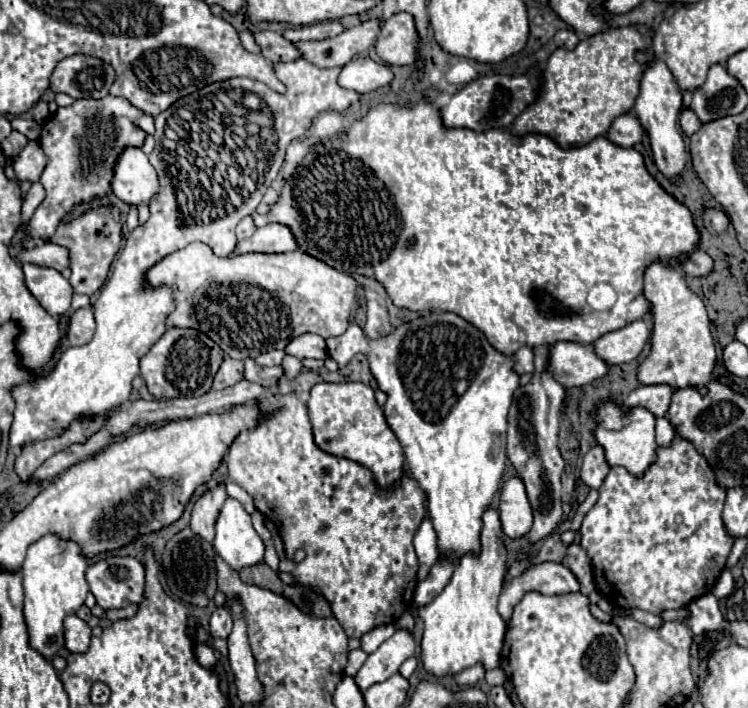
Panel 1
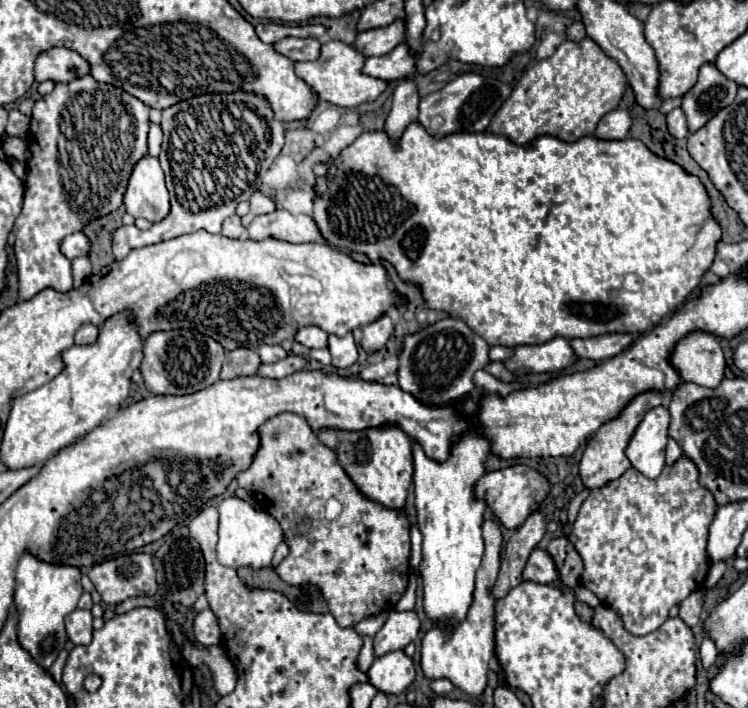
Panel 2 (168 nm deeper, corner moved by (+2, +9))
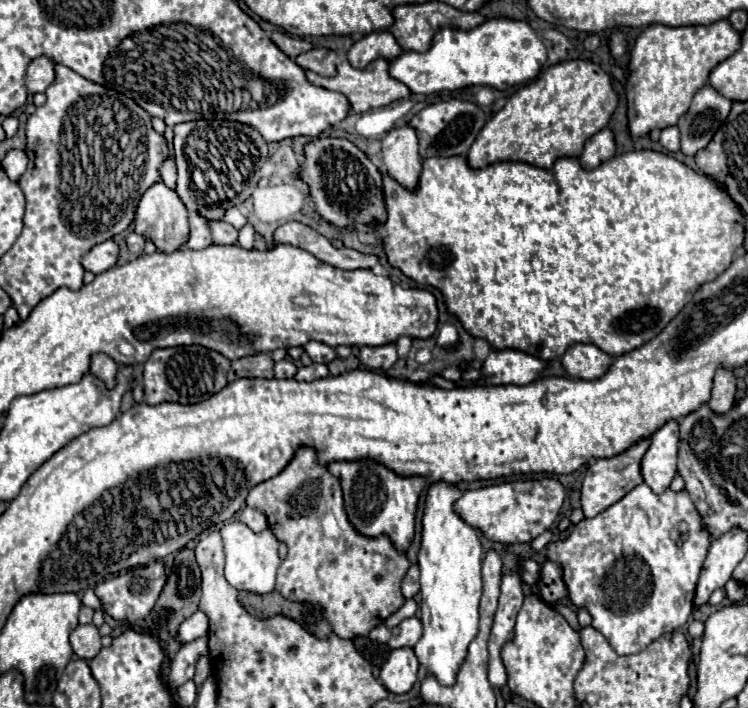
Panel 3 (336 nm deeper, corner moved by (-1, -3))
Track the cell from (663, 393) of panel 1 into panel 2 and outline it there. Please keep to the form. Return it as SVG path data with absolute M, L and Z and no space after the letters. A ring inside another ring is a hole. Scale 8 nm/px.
M647 390L647 392L641 392L637 394L615 418L607 420L593 436L591 440L587 442L585 446L585 452L583 452L583 458L579 462L579 476L583 480L583 484L593 490L593 488L599 488L601 484L609 482L609 480L615 480L617 476L621 476L621 472L625 472L625 468L629 468L629 460L625 456L625 440L633 434L633 428L637 428L637 424L641 422L641 416L649 410L649 408L655 408L655 406L661 406L663 404L663 392L657 392L657 390Z

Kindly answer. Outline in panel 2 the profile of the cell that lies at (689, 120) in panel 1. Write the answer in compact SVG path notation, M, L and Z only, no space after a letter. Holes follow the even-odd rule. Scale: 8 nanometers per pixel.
M675 108L667 114L667 128L669 132L675 136L675 138L685 138L689 134L689 128L687 128L687 118L683 114L681 108Z

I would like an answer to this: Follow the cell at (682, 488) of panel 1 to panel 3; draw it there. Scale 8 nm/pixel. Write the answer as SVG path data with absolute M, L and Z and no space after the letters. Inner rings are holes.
M646 484L636 486L628 496L594 518L578 522L566 540L550 542L546 558L560 564L568 600L592 616L592 626L606 636L618 654L642 652L652 640L674 632L692 616L694 588L710 546L710 536L686 490L654 494Z

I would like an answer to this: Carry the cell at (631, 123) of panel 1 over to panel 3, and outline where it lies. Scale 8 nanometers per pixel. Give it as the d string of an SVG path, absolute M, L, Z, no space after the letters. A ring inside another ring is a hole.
M604 128L598 134L594 134L590 140L586 140L584 150L580 154L580 164L586 170L592 170L596 166L600 166L602 162L610 160L616 152L616 144L614 144L614 134L612 130Z

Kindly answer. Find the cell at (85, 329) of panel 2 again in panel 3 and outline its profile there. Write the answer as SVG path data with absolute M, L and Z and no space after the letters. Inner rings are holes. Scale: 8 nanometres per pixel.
M96 354L92 356L92 364L90 364L90 372L100 378L106 388L114 388L116 386L116 374L118 374L118 364L106 356L106 354Z

